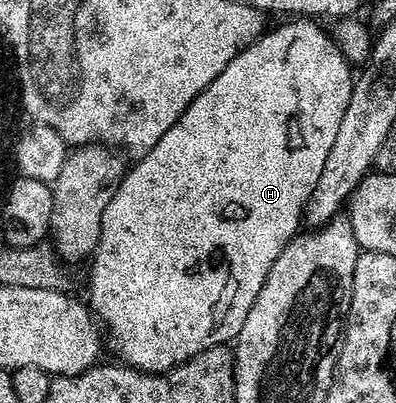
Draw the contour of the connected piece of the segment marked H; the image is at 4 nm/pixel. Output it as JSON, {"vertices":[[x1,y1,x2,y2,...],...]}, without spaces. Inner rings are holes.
{"vertices":[[313,19,287,20,290,20,287,24,282,24,271,32,270,29,263,31,253,44,247,44,225,64,224,70,216,74,212,83,188,105,184,114,180,114,178,121,160,140,150,150,141,153,131,168,129,165,128,171,118,182,114,197,104,210,98,247,92,257,94,265,90,268,88,304,104,329,108,348,119,356,115,357,123,365,138,368,141,372,166,372,214,344,233,341,252,302,256,302,256,294,260,294,276,258,299,231,298,220,300,224,308,198,320,178,320,170,324,170,324,158,328,158,332,142,336,142,336,130,340,130,340,118,344,118,344,110,348,110,356,80,352,72,350,76,352,65,342,55,341,48,314,25,317,23]]}

